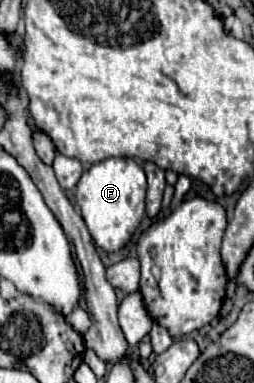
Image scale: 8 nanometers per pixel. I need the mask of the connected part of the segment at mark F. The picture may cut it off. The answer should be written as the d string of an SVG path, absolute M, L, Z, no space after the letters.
M109 157L83 171L77 183L75 197L77 205L81 207L85 225L99 249L115 253L131 241L133 233L137 231L145 215L145 191L147 191L145 171L133 159Z

